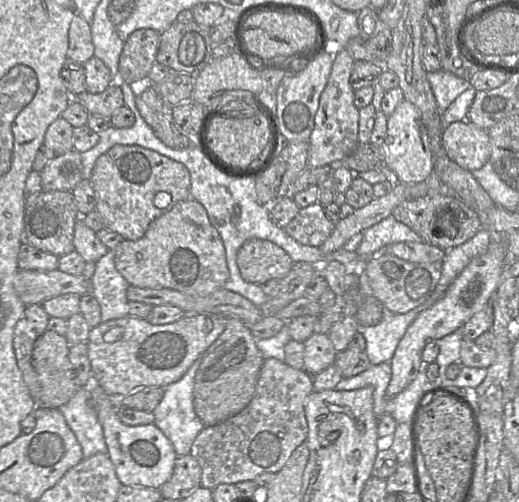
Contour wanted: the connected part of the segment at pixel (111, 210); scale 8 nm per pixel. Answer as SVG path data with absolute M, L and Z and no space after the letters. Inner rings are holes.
M115 145L96 160L89 178L95 192L95 210L101 215L105 229L118 233L124 240L140 239L148 226L175 204L191 198L190 173L187 167L156 151L139 145Z

